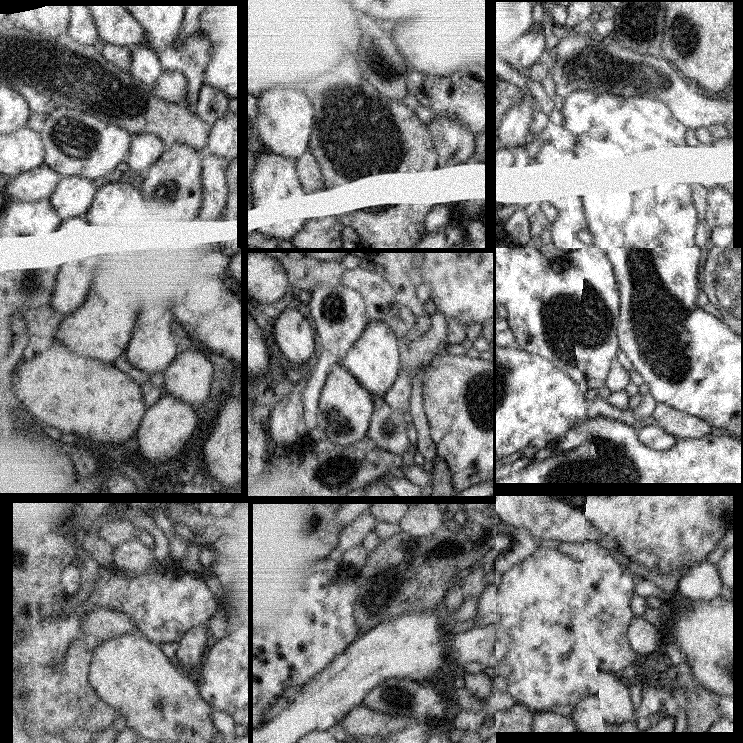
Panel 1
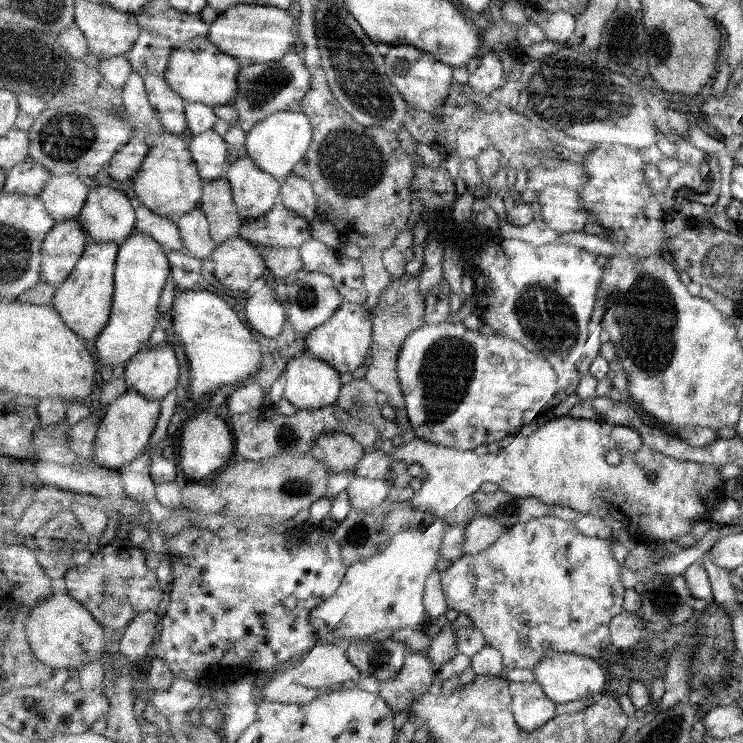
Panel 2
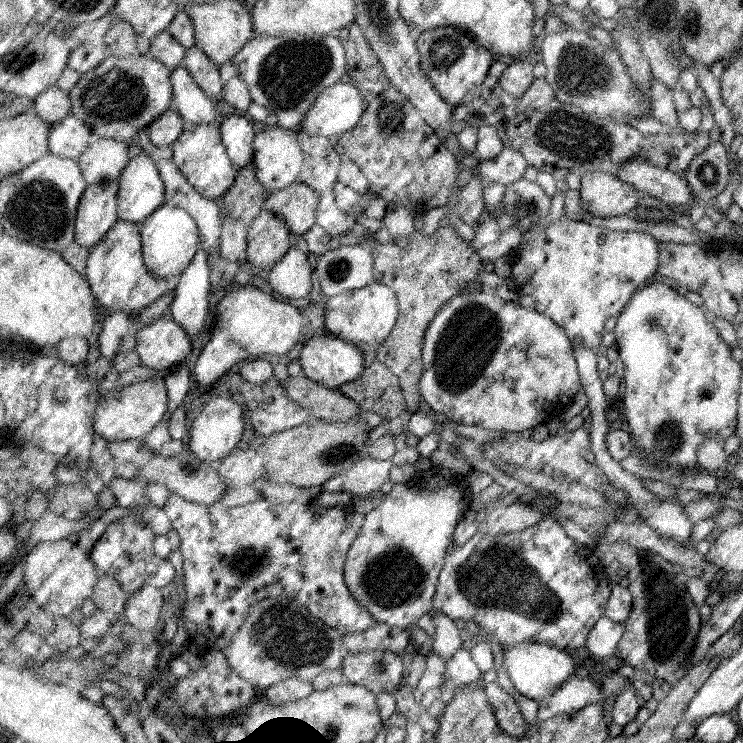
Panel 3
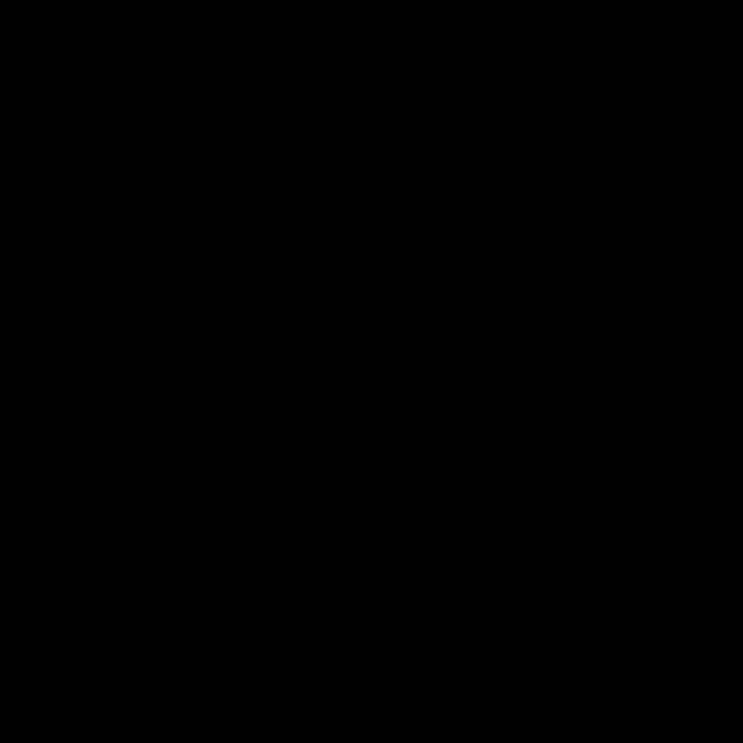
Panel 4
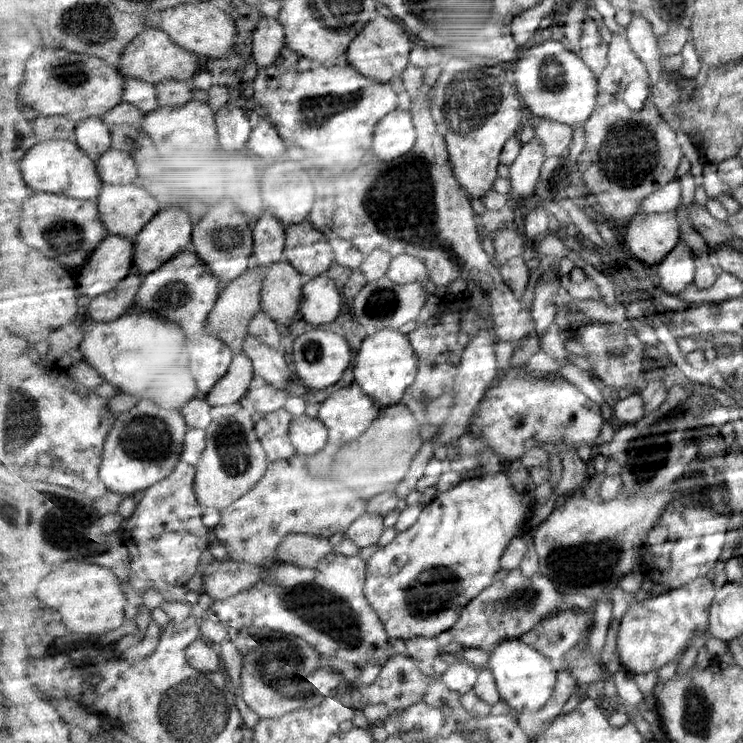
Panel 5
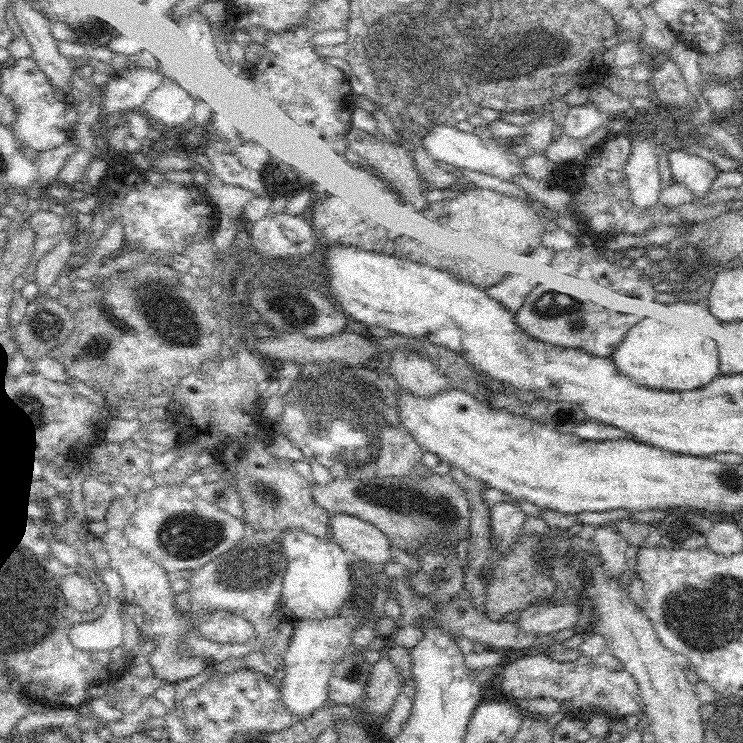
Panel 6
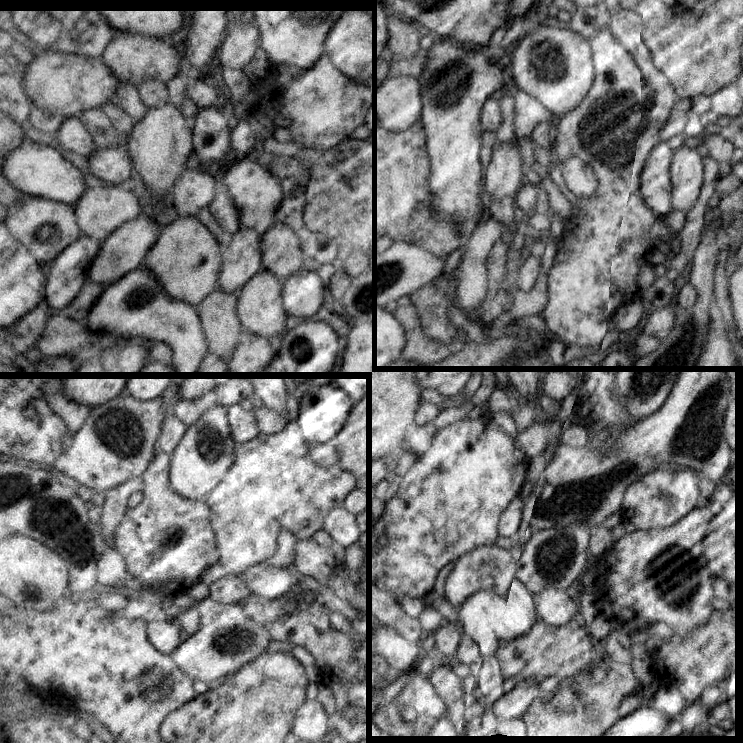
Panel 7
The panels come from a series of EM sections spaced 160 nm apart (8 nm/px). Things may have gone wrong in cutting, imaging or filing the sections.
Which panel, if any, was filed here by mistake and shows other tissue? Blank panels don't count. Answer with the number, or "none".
6

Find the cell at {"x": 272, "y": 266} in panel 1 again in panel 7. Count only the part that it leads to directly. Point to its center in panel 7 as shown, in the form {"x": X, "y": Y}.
{"x": 261, "y": 305}

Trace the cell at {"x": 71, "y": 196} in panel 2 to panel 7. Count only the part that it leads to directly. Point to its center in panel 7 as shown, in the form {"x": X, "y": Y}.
{"x": 102, "y": 210}

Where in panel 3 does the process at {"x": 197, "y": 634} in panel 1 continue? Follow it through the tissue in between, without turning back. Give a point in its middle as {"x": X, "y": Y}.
{"x": 144, "y": 609}

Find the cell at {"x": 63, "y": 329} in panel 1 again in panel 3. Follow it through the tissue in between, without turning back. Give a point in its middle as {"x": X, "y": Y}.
{"x": 119, "y": 276}

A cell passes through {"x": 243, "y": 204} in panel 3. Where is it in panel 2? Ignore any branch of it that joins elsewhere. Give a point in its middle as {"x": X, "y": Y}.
{"x": 226, "y": 222}

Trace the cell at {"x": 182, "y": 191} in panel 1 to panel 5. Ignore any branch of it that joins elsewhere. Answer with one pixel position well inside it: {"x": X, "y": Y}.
{"x": 224, "y": 237}

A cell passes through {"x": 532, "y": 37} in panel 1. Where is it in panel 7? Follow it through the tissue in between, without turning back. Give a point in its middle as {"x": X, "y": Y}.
{"x": 504, "y": 178}

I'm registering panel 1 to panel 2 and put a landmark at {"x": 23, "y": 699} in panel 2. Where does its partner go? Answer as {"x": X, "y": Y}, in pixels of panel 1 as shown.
{"x": 76, "y": 724}

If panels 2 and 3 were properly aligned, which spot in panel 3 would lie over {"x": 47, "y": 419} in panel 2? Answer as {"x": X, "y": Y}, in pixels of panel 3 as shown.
{"x": 61, "y": 378}

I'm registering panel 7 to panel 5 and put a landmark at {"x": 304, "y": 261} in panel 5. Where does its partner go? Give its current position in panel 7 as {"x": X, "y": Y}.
{"x": 284, "y": 251}

